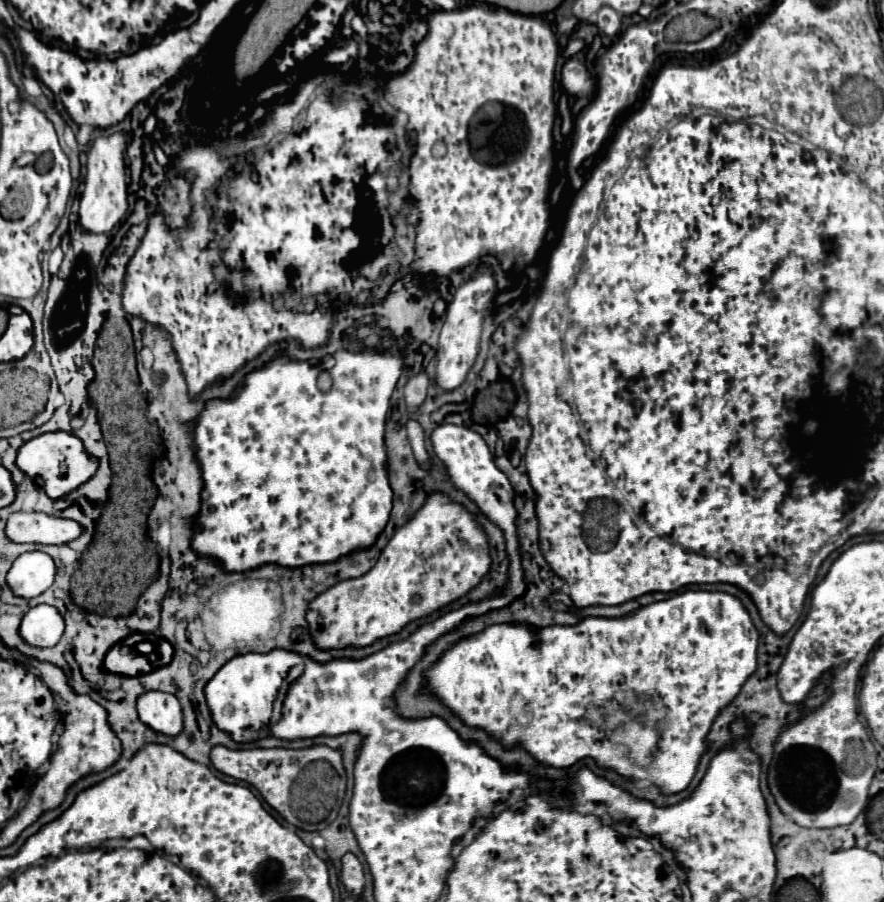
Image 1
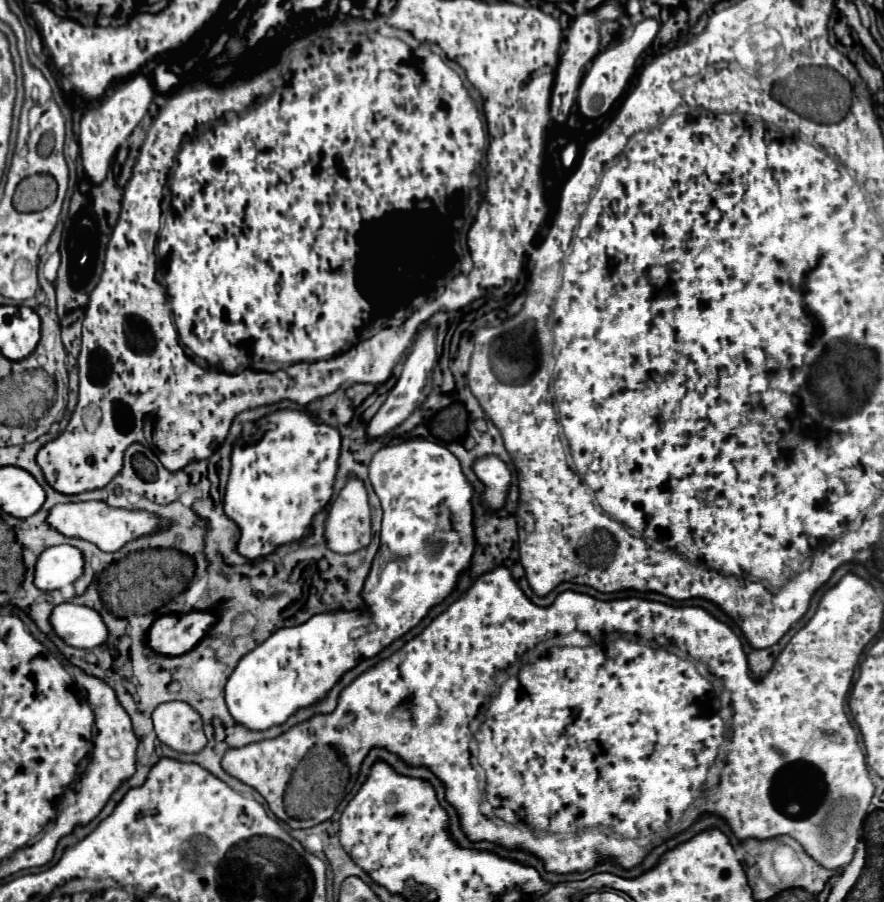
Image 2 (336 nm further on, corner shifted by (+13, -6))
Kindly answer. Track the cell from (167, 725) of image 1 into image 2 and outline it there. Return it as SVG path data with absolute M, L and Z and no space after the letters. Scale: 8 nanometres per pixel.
M184 701L158 705L152 719L158 739L174 751L200 753L208 743L202 729L200 713Z

